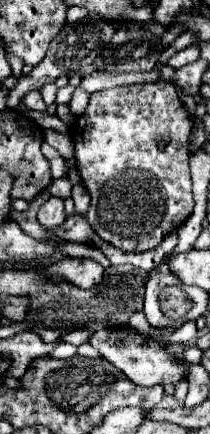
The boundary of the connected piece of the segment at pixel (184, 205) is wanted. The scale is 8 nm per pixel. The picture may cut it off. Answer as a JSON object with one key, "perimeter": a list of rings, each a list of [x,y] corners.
{"perimeter":[[[170,82],[132,84],[124,88],[100,90],[90,96],[84,116],[78,116],[72,124],[70,138],[74,140],[76,168],[90,194],[90,208],[84,218],[94,232],[120,248],[122,242],[132,242],[134,252],[146,252],[156,248],[166,234],[180,228],[194,210],[192,180],[190,180],[190,152],[186,148],[192,134],[194,120],[178,100],[178,92]]]}

